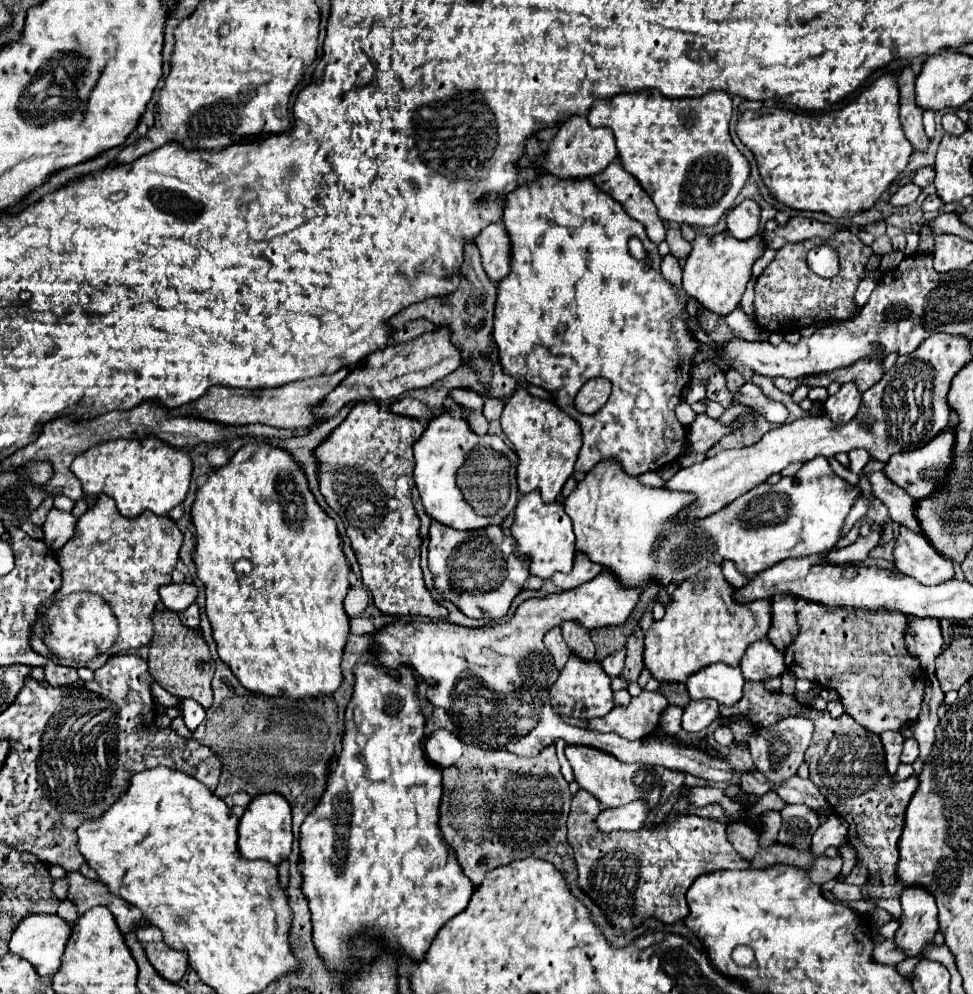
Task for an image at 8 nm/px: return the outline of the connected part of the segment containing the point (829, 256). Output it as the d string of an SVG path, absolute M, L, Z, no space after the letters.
M820 245L810 249L808 253L808 267L818 275L818 277L836 277L840 271L838 263L838 253L830 245Z

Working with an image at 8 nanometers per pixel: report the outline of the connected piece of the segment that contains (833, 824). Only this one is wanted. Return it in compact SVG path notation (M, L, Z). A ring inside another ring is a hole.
M838 815L826 817L826 821L822 821L818 831L814 833L812 853L822 855L828 847L842 847L846 843L846 835L848 835L848 823L842 817Z

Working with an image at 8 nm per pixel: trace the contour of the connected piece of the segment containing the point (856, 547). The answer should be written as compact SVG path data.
M872 525L870 529L870 535L864 539L862 535L848 547L840 549L840 551L830 551L826 553L828 561L836 561L836 563L846 563L846 561L862 561L864 559L864 551L872 551L878 543L878 537L880 537L880 525Z

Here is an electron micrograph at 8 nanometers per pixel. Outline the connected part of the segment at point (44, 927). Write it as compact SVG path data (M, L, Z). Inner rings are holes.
M32 915L20 921L10 951L32 963L38 975L54 975L72 927L58 915Z

